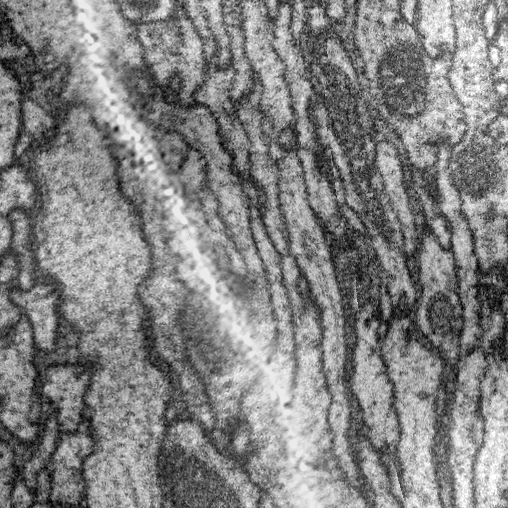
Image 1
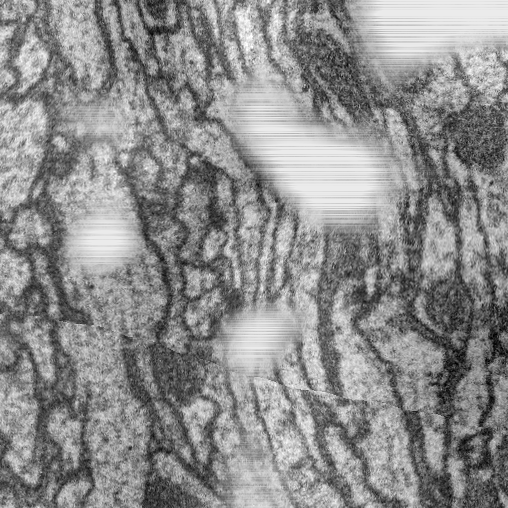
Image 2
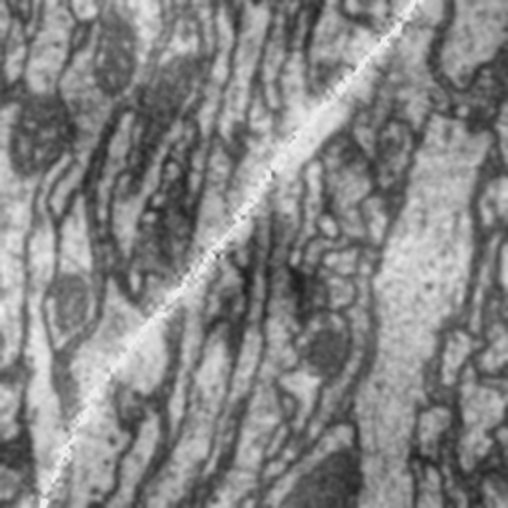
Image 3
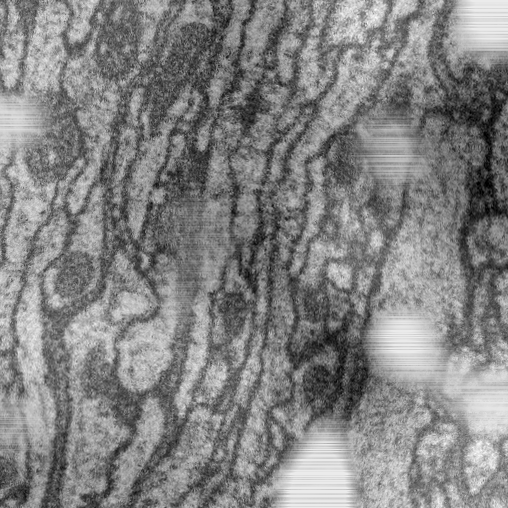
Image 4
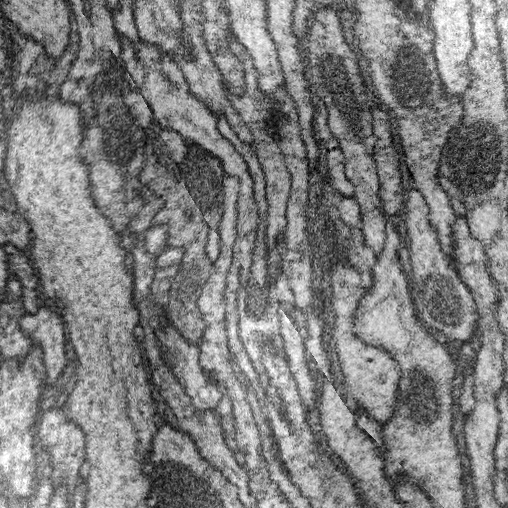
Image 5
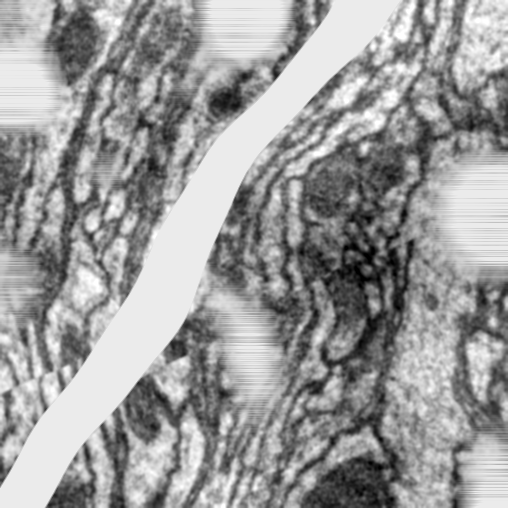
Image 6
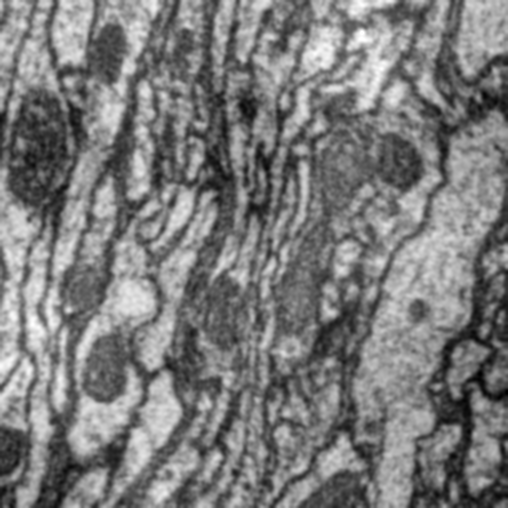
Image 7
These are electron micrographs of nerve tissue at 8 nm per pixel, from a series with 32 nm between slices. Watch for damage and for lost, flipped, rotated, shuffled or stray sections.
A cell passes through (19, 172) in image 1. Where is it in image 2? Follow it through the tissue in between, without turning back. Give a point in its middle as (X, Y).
(29, 229)

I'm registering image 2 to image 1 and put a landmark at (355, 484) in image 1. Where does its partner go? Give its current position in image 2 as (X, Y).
(331, 483)

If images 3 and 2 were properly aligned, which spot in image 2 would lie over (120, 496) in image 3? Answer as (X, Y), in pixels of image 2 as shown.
(365, 494)

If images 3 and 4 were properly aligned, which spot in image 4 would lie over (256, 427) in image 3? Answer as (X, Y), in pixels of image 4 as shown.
(252, 447)

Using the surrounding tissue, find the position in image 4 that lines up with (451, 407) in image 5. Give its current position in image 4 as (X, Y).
(68, 384)

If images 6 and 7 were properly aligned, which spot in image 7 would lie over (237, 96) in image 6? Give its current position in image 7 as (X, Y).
(253, 100)

